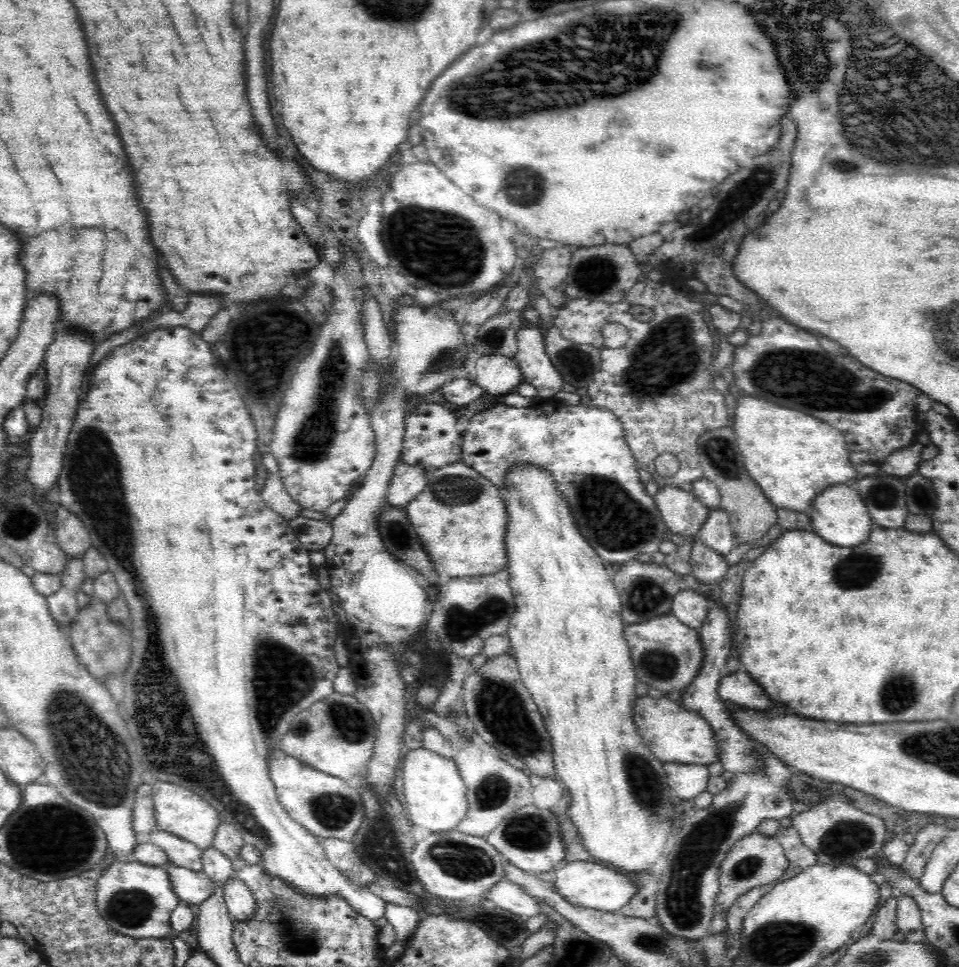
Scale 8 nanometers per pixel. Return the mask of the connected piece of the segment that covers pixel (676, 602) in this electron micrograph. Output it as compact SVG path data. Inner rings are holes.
M680 590L674 595L671 612L680 622L700 631L702 623L710 610L709 596L695 590Z

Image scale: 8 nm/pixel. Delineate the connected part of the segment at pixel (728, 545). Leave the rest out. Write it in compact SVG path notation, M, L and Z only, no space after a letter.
M718 508L712 509L706 522L699 528L693 539L701 540L706 546L713 547L718 553L727 555L736 545L732 520L729 514Z

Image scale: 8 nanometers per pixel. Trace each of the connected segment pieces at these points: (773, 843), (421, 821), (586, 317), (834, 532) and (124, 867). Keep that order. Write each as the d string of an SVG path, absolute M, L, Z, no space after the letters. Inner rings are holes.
M757 830L744 836L732 846L720 866L719 891L714 911L724 913L726 916L739 895L752 888L780 879L788 868L788 864L783 847L775 837L763 836Z
M423 747L415 748L414 750L409 749L403 760L402 774L403 784L399 790L403 790L404 792L407 818L411 822L414 822L416 826L428 828L432 832L444 832L444 830L452 830L466 816L466 812L469 809L466 787L462 777L459 776L453 758L447 758Z
M638 281L632 288L627 289L624 298L620 302L602 302L597 299L570 299L563 307L554 310L553 322L561 335L574 342L588 344L600 349L601 368L595 375L594 381L588 388L587 395L590 397L592 406L602 407L613 411L618 416L624 426L625 441L629 445L634 458L637 461L637 468L649 468L654 473L654 459L660 454L670 452L674 454L679 461L680 466L690 464L690 480L663 480L659 476L653 476L660 488L662 486L684 486L692 484L694 476L696 480L704 477L704 471L700 470L698 455L696 453L696 440L707 431L726 427L730 417L726 413L726 404L724 396L717 391L714 385L715 376L712 373L714 366L714 340L712 334L708 331L702 311L704 305L697 295L686 292L676 292L671 285L663 285L657 282ZM632 306L650 307L655 315L648 322L643 322L634 318L630 313ZM607 322L618 322L623 324L628 332L628 338L625 345L619 348L610 348L604 345L601 327Z
M836 483L816 496L811 503L810 520L812 532L836 546L858 546L866 542L866 534L873 530L874 522L866 503L858 495L853 483Z
M116 860L100 875L95 884L96 910L99 917L114 932L134 938L169 938L173 940L177 933L172 929L172 912L182 902L174 894L167 873L158 866L142 862Z

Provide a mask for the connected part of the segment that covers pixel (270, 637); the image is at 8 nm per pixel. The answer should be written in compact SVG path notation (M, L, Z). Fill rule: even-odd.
M177 326L176 328L160 328L160 330L154 330L154 332L148 332L144 336L140 336L138 340L132 340L116 350L112 350L108 356L104 356L98 362L98 366L92 370L92 376L90 376L90 382L88 382L88 392L86 392L86 398L79 400L78 414L76 414L73 426L67 438L65 460L62 461L62 468L60 478L57 480L58 483L58 499L59 503L65 508L70 510L74 516L78 517L82 524L86 525L86 530L90 533L92 546L102 553L102 556L106 557L109 570L114 573L116 583L118 583L120 592L126 599L126 605L130 609L130 630L131 630L131 656L130 662L127 663L126 671L123 672L123 684L125 686L125 694L123 696L121 713L123 720L126 723L127 729L134 739L135 752L139 756L138 760L142 765L143 769L150 770L155 773L155 777L158 781L169 782L175 785L180 785L185 789L191 790L192 793L198 794L202 799L206 800L208 804L212 805L218 814L222 817L222 822L228 823L238 831L245 844L250 844L256 847L260 853L262 853L262 860L260 866L267 868L267 872L270 875L278 876L278 879L287 880L294 887L298 887L300 891L306 891L307 894L314 894L316 896L330 896L330 894L341 894L343 898L349 900L352 904L354 911L358 914L369 918L370 920L378 920L387 913L388 907L386 901L380 896L374 894L369 888L354 883L351 878L347 878L340 870L337 870L326 858L325 851L322 846L318 843L318 838L307 833L307 830L302 828L302 825L298 822L291 820L290 816L287 816L286 812L283 812L282 806L278 802L278 795L275 792L274 781L270 778L270 773L267 772L267 754L272 747L278 747L278 743L282 740L287 730L290 730L290 725L294 716L302 710L306 710L309 706L312 706L315 702L321 701L323 698L332 694L335 690L333 687L333 680L336 678L336 674L341 669L336 658L334 658L334 640L336 640L336 624L339 621L334 616L334 610L332 610L332 593L330 591L324 592L322 586L318 583L316 578L313 578L310 574L311 571L311 560L309 559L308 551L304 548L304 545L297 540L296 534L292 530L292 527L288 524L288 521L282 517L282 515L274 512L270 509L264 500L255 490L256 486L256 468L259 464L258 452L257 452L257 429L246 409L246 403L244 398L239 394L239 388L234 383L234 379L227 370L224 370L222 366L216 366L217 360L212 352L210 343L202 339L202 335L199 332L193 331L190 328Z

